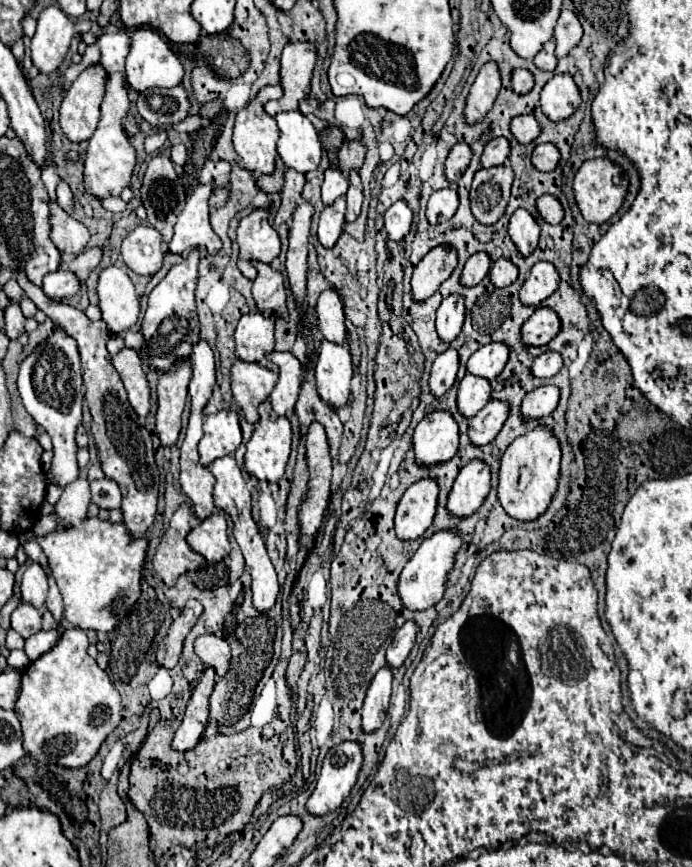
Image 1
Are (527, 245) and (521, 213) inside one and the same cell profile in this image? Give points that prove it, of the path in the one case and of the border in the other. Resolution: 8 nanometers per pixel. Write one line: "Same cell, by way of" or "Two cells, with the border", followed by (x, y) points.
Same cell, by way of (517, 230)

